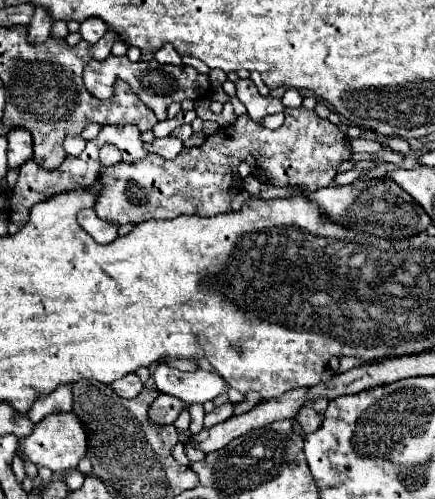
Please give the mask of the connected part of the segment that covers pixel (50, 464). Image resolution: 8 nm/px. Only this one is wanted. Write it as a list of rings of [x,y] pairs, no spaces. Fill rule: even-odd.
[[[53,413],[39,421],[31,435],[19,439],[19,457],[29,459],[37,467],[47,467],[57,473],[65,473],[77,467],[79,459],[87,451],[87,435],[73,413]]]

